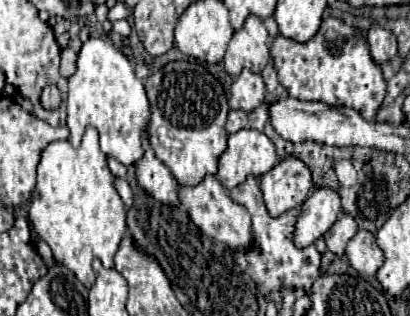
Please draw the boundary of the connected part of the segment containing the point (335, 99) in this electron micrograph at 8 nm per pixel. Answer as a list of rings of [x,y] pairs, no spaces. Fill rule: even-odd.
[[[326,17],[318,33],[306,43],[276,35],[270,55],[274,59],[280,83],[296,99],[318,99],[328,105],[346,105],[354,111],[360,111],[362,117],[372,121],[386,95],[382,69],[374,65],[374,59],[370,57],[370,47],[366,45],[366,37],[360,29],[350,27],[336,17]],[[352,77],[372,77],[368,79],[368,83],[374,85],[350,85]]]

